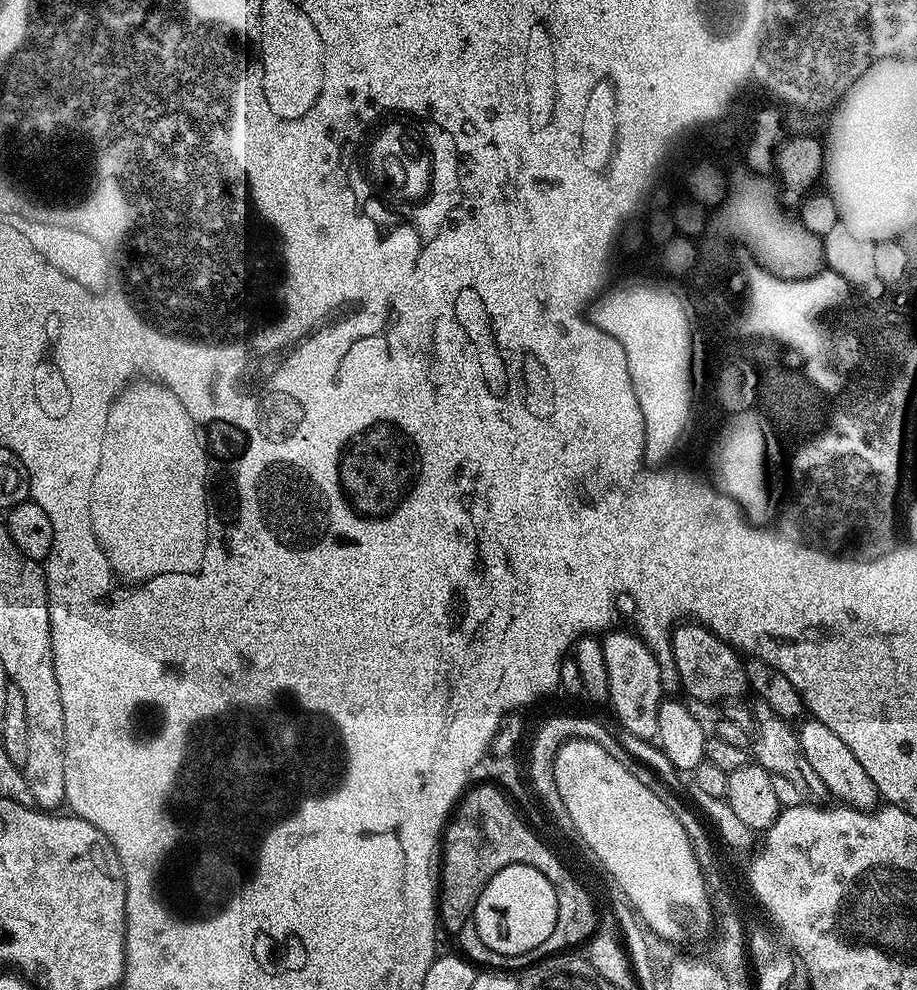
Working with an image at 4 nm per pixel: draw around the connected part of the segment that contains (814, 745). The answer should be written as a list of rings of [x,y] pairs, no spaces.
[[[801,719],[796,728],[796,737],[802,746],[802,754],[806,754],[810,767],[816,771],[818,778],[822,778],[828,796],[834,798],[833,801],[847,804],[849,808],[865,810],[871,810],[881,803],[878,786],[874,786],[874,776],[869,774],[866,766],[862,766],[862,762],[858,762],[858,758],[854,758],[846,742],[842,742],[842,738],[838,738],[838,734],[834,734],[834,730],[826,726],[826,722]]]

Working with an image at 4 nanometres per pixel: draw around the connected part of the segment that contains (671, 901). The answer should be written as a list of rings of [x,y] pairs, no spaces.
[[[565,740],[554,758],[554,781],[569,811],[571,827],[576,828],[584,844],[600,859],[600,864],[612,875],[617,889],[628,896],[629,905],[635,909],[643,927],[658,934],[665,942],[684,944],[687,940],[700,940],[714,928],[714,903],[702,870],[691,848],[691,835],[668,805],[642,786],[636,773],[630,771],[614,754],[606,754],[598,742]]]

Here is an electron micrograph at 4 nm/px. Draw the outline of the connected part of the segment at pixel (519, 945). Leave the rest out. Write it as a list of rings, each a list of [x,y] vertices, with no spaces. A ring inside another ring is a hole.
[[[511,864],[482,890],[474,905],[474,923],[482,942],[504,955],[526,954],[534,946],[542,946],[550,934],[554,934],[554,922],[558,918],[558,898],[554,895],[554,886],[534,870],[534,866]]]

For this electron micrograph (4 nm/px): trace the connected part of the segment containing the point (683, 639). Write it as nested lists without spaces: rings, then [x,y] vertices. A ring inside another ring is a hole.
[[[681,622],[672,629],[672,661],[676,667],[679,687],[684,687],[696,700],[732,700],[749,691],[741,653],[724,640],[719,640],[709,628],[695,622]]]

